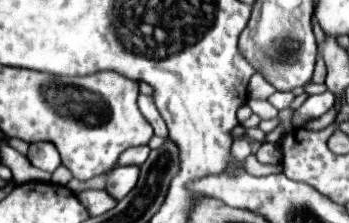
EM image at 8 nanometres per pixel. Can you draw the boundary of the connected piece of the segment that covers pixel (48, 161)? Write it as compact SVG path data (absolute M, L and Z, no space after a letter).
M50 142L30 144L28 160L30 160L32 166L36 166L40 170L46 170L46 172L54 172L60 166L60 154L54 148L54 144L50 144Z

